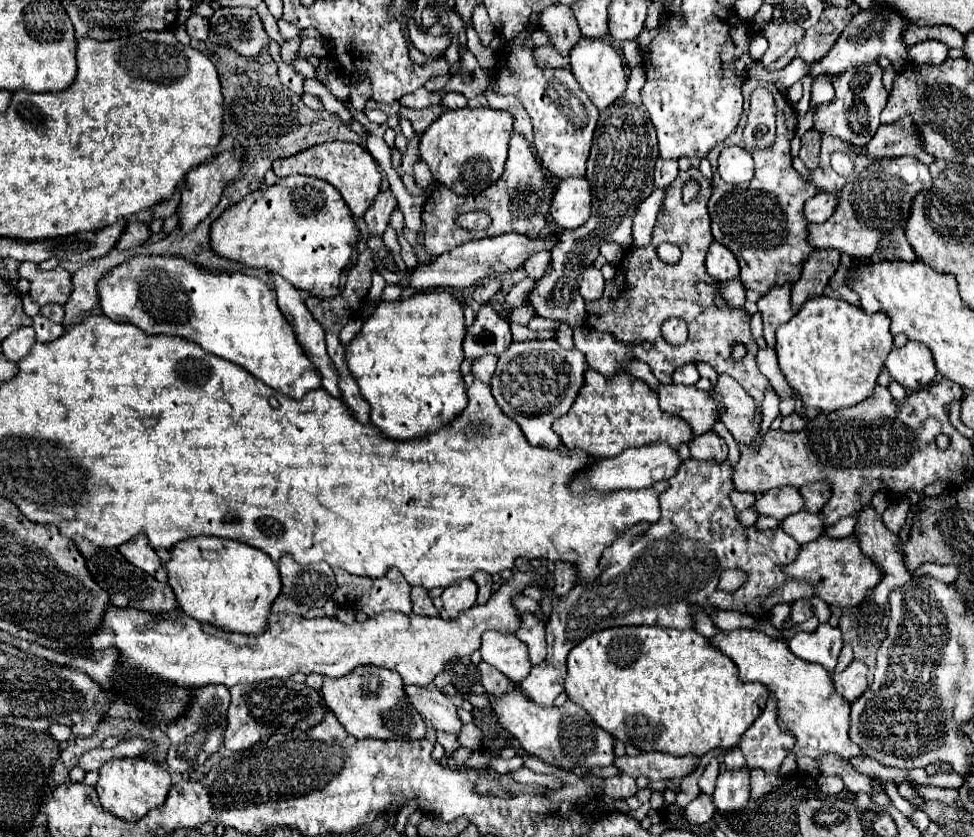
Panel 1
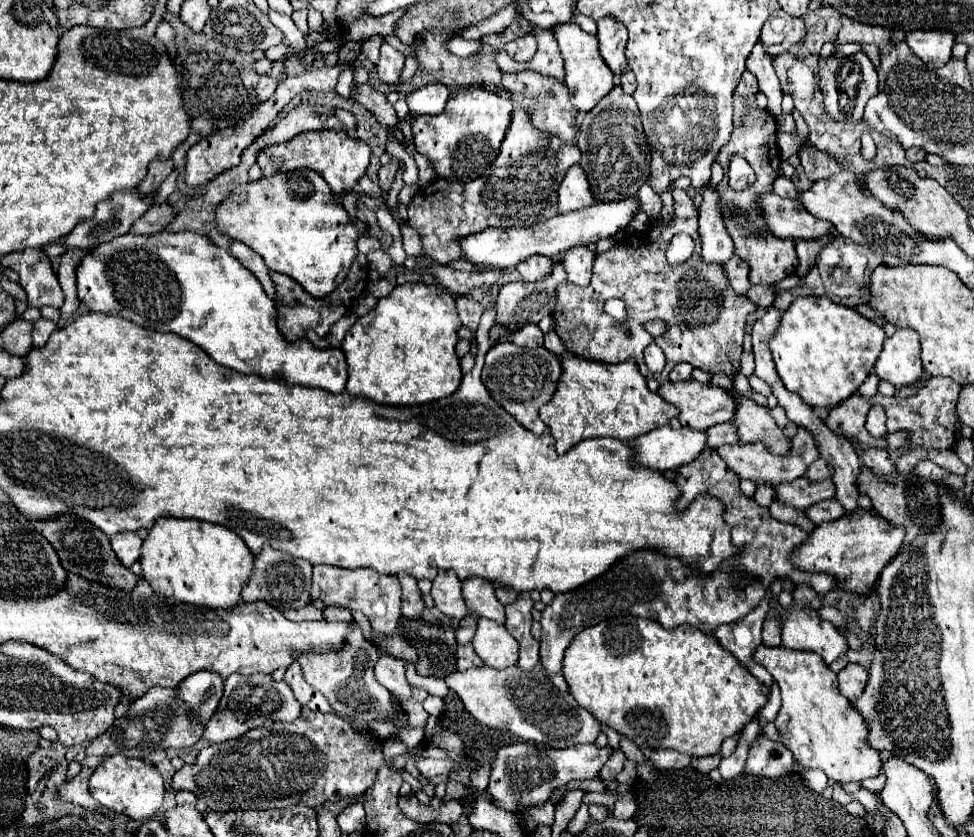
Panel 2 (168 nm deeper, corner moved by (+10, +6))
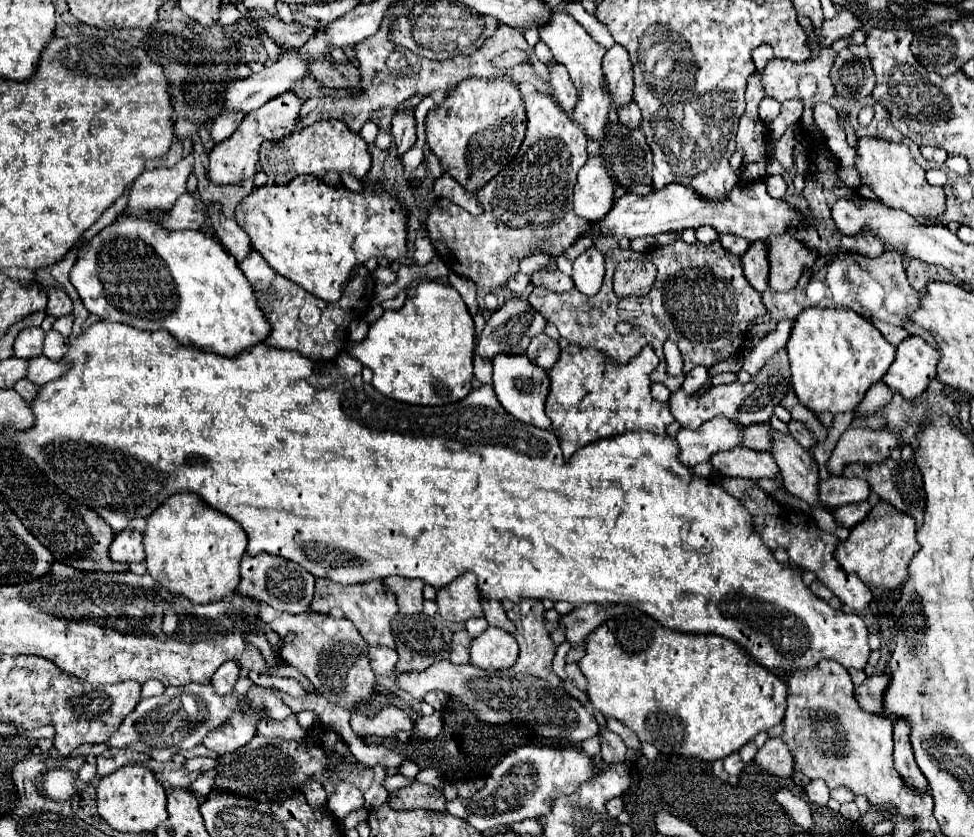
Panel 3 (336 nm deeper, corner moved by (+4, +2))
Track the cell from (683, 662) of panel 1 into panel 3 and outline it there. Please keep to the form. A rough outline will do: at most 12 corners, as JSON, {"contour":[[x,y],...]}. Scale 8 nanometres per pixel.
{"contour":[[633,610],[586,639],[588,699],[660,753],[724,759],[786,683]]}

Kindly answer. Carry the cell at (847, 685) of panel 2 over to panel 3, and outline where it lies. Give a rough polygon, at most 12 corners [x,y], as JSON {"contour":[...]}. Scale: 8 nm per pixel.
{"contour":[[870,675],[854,689],[864,711],[882,711],[886,675]]}

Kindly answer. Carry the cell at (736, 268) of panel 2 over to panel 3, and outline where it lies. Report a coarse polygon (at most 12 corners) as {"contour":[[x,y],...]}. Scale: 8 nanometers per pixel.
{"contour":[[750,243],[740,257],[748,283],[768,289],[766,243]]}

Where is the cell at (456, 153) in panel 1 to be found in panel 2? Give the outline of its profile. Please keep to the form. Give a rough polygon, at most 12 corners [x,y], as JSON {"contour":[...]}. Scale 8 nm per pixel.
{"contour":[[482,85],[414,119],[414,145],[442,179],[496,161],[512,101]]}

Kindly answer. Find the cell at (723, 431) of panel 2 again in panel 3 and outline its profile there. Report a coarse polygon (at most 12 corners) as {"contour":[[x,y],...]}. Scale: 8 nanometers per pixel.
{"contour":[[748,425],[742,445],[754,451],[768,451],[772,427]]}

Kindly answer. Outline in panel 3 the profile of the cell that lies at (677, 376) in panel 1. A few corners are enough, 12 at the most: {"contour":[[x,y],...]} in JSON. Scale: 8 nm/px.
{"contour":[[694,367],[684,375],[682,389],[696,393],[708,383],[708,369]]}

